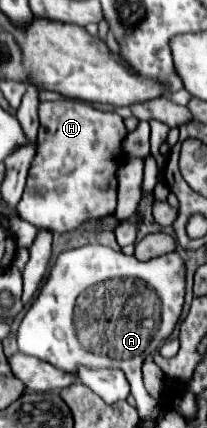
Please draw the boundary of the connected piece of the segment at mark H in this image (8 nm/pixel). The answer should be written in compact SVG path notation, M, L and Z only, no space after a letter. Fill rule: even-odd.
M57 100L39 104L39 122L37 154L16 208L19 216L38 229L69 232L85 220L113 214L117 206L115 170L123 162L121 140L127 134L123 118L95 110L87 102Z

